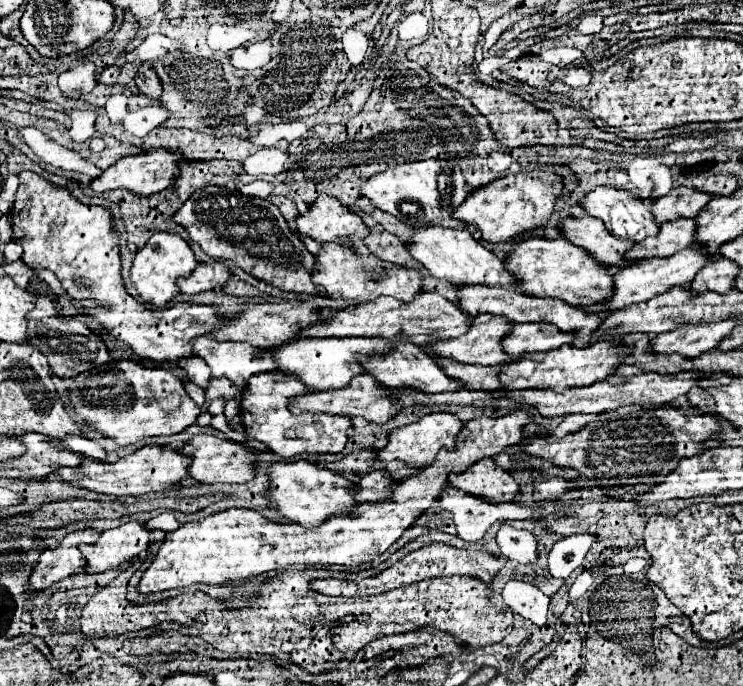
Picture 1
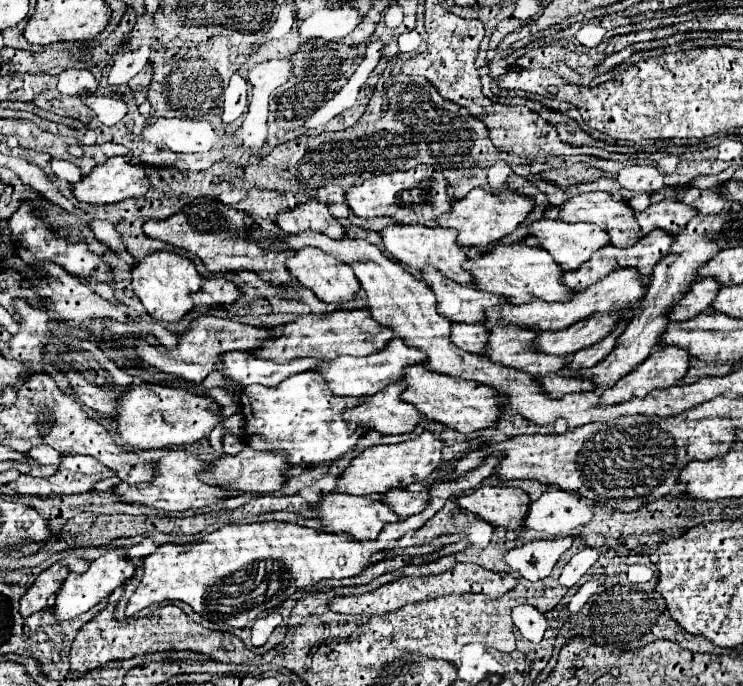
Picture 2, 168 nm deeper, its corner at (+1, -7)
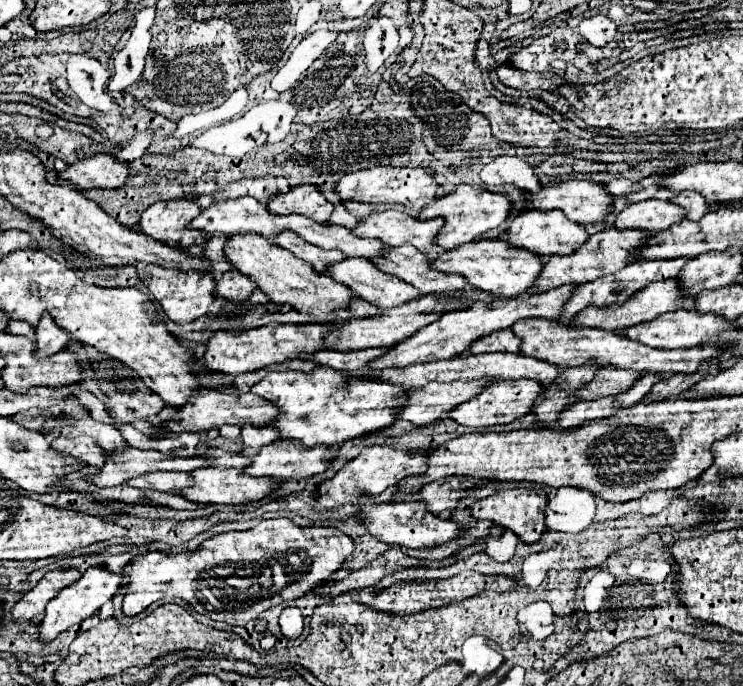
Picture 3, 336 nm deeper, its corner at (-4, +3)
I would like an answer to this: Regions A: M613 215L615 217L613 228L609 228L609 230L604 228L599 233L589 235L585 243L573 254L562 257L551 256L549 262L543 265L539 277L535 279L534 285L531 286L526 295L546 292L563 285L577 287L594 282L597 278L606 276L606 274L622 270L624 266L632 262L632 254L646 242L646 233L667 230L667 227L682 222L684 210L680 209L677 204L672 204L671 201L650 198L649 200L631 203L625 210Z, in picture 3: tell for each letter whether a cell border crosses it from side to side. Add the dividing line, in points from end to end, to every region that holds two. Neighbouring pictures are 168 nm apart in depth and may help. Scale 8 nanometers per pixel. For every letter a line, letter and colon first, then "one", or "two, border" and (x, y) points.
A: two, border (614, 228), (640, 229), (645, 233)

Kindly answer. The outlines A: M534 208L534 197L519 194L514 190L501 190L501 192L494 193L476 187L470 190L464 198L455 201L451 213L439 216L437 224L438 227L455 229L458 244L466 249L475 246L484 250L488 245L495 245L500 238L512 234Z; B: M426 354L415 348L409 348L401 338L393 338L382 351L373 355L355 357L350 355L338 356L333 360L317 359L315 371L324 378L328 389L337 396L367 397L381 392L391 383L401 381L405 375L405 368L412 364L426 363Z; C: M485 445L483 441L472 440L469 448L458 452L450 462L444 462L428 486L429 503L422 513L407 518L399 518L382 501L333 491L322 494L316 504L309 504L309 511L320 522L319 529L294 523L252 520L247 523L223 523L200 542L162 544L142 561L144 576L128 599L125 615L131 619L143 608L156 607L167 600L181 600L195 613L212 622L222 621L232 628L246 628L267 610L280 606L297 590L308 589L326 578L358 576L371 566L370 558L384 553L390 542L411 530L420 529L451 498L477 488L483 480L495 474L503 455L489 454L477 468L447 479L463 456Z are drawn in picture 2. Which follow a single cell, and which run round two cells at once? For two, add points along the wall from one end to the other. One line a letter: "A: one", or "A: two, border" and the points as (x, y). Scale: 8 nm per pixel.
A: one
B: one
C: two, border (401, 519), (389, 522), (376, 538), (357, 539), (345, 532), (331, 532), (320, 528)

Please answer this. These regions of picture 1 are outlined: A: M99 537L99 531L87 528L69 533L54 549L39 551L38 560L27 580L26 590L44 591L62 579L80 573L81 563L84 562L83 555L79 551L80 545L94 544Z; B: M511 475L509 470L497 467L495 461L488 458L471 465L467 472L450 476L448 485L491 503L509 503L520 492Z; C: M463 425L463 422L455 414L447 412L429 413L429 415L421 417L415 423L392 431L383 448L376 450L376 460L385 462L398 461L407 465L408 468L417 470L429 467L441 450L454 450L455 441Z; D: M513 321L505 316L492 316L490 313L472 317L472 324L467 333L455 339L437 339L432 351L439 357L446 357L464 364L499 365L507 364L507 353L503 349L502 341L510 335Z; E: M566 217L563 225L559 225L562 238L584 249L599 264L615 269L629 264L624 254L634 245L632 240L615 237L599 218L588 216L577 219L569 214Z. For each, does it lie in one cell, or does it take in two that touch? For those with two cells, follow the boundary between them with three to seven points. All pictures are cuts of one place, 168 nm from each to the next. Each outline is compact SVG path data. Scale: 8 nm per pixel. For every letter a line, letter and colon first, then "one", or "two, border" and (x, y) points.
A: one
B: one
C: one
D: one
E: one

